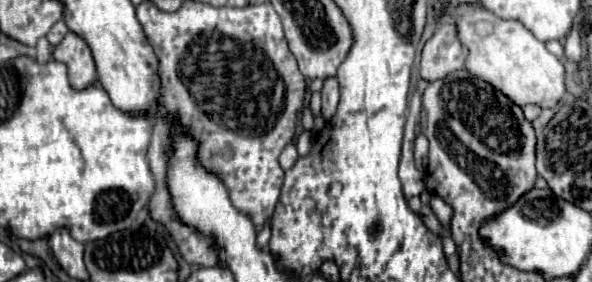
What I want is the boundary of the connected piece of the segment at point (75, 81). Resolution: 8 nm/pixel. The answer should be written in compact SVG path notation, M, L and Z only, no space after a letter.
M68 33L60 45L54 47L54 59L68 67L70 85L78 91L96 83L96 67L90 47L74 33Z

